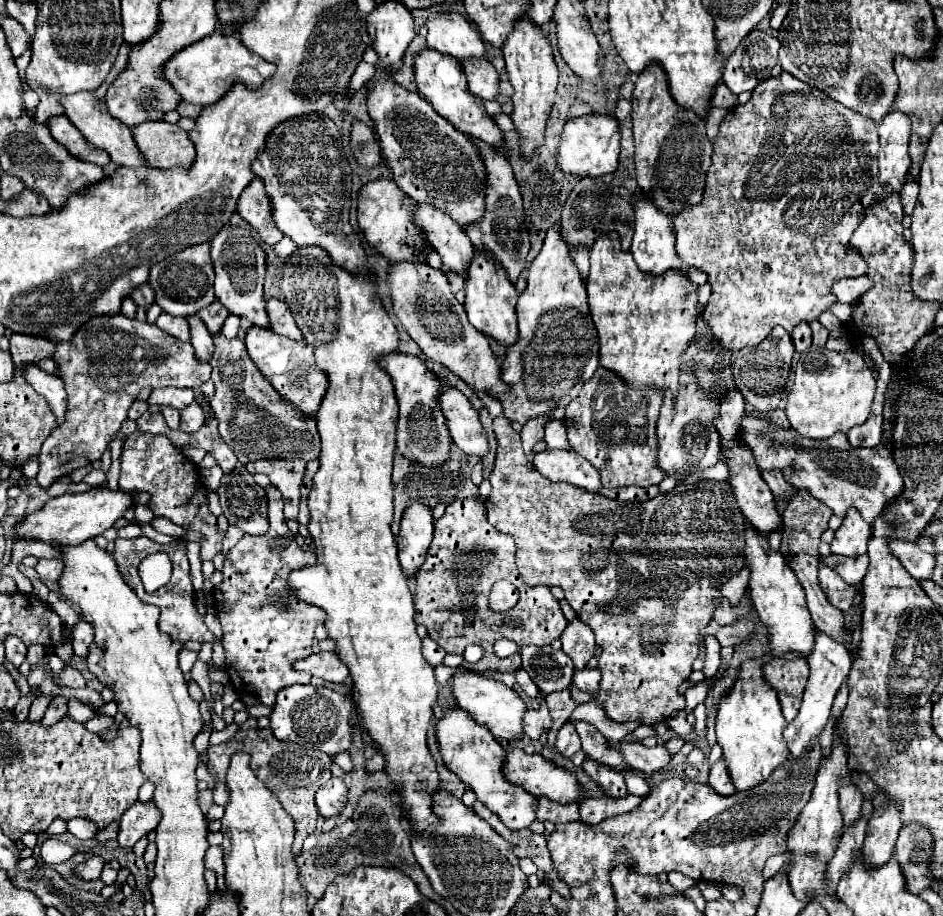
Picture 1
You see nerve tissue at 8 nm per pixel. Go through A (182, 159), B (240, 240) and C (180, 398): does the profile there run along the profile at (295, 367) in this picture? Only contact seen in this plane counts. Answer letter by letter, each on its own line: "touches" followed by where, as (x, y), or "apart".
A: apart
B: touches (260, 326)
C: apart

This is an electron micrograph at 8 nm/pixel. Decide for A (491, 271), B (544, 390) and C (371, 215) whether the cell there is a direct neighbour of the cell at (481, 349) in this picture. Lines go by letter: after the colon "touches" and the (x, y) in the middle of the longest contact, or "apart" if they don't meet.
A: touches (471, 324)
B: touches (503, 381)
C: touches (409, 260)

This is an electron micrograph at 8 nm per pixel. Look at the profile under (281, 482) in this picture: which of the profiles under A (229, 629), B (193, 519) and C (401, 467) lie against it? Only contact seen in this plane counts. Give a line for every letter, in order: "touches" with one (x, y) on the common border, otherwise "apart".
A: touches (282, 498)
B: apart
C: apart

